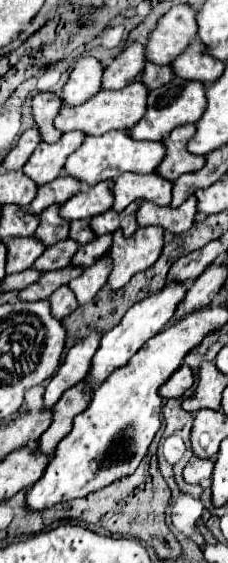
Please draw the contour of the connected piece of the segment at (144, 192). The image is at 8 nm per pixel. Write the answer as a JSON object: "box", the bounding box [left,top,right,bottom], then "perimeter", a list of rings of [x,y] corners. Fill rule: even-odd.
{"box":[113,172,173,212],"perimeter":[[[137,172],[121,174],[115,180],[115,188],[113,188],[113,194],[115,194],[113,208],[117,212],[121,212],[133,200],[151,200],[159,206],[169,206],[171,204],[171,188],[173,188],[173,182],[163,180],[161,176],[155,176],[155,172],[151,172],[151,174],[137,174]]]}

